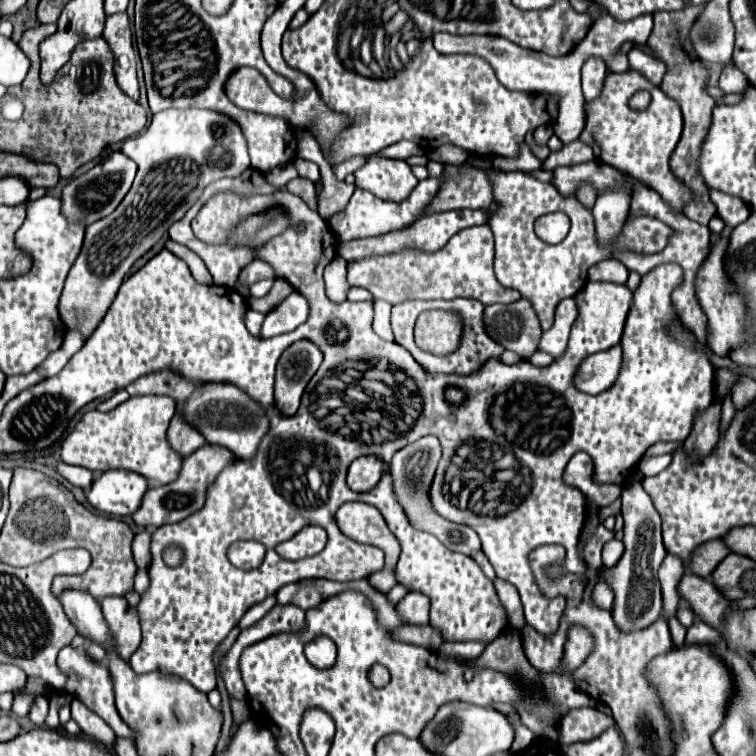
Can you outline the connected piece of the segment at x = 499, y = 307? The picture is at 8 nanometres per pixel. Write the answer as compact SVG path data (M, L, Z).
M524 298L512 304L492 304L484 308L484 330L506 350L514 350L528 360L538 346L542 328L532 304Z

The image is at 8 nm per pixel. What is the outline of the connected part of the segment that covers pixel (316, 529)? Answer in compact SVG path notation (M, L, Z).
M306 526L294 538L278 544L278 554L288 560L300 560L314 556L326 546L326 530L320 526Z

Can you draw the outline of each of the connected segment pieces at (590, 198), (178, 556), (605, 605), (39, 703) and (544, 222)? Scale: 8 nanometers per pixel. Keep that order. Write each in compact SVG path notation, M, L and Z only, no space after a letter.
M582 184L577 190L577 199L588 209L592 209L596 201L596 192L590 184Z
M168 546L168 550L164 550L164 562L168 566L178 566L182 562L182 550L178 546Z
M602 582L596 584L592 590L592 602L594 602L594 606L598 606L602 610L610 610L612 608L612 590L608 586L604 586Z
M36 698L36 702L32 704L32 710L30 710L28 718L30 718L36 726L44 726L46 714L48 714L48 698Z
M546 214L542 218L536 220L536 234L540 240L548 242L548 244L558 244L566 238L568 234L568 228L570 228L570 222L568 222L568 216L566 214Z

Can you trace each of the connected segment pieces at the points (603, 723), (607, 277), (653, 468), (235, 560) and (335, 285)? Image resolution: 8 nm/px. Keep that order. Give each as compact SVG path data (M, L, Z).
M596 708L570 710L559 723L559 744L592 740L608 726L614 726L614 720Z
M604 260L604 262L596 262L596 266L592 266L592 270L588 270L588 280L596 282L614 282L614 284L626 284L628 280L628 270L622 262L618 260Z
M662 454L662 456L654 456L654 458L648 458L648 460L644 460L642 464L640 464L640 468L642 468L642 472L644 472L644 476L656 476L656 474L660 474L666 466L668 466L668 462L670 462L672 458L670 458L670 454Z
M234 542L228 548L228 560L242 570L252 570L262 564L264 556L264 546L258 542Z
M336 255L326 266L323 278L325 282L326 294L332 302L342 302L346 300L346 294L350 290L347 276L347 261Z

